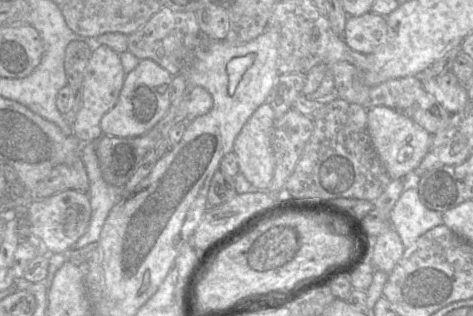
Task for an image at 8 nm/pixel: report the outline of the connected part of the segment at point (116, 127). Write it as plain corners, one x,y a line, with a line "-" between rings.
141,59
136,68
126,74
115,106
101,118
100,127
103,134
127,138
143,135
150,130
165,116
171,107
170,95
172,79
173,76
155,61
151,59

